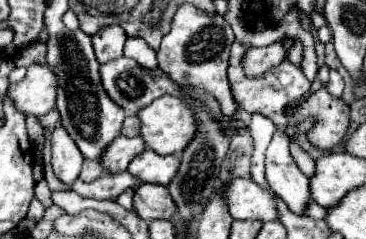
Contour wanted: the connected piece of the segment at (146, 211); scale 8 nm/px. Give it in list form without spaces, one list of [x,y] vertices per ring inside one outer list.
[[[138,185],[134,191],[134,213],[144,221],[174,219],[176,205],[164,185]]]

